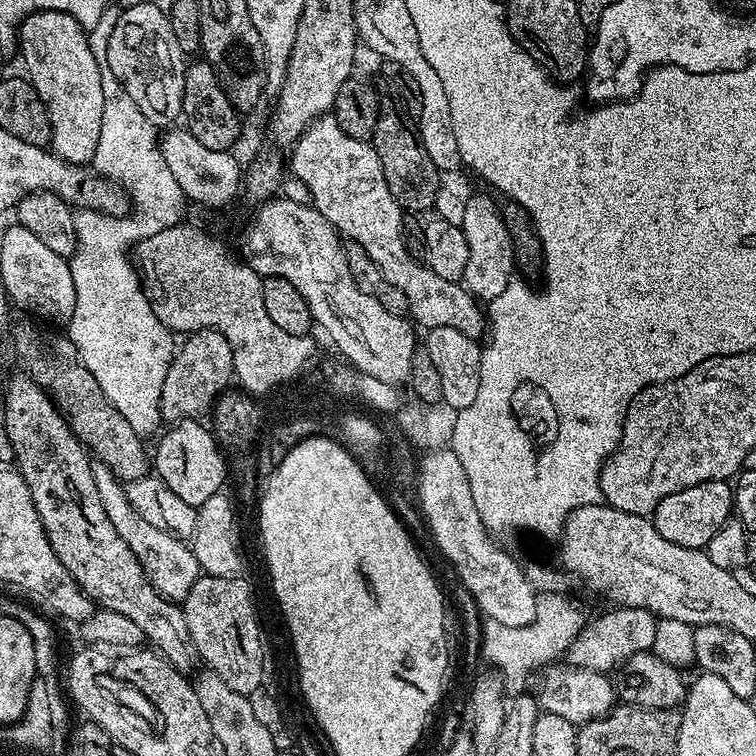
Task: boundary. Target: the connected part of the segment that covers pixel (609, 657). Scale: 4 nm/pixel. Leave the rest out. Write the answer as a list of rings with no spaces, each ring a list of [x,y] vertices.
[[[612,606],[609,612],[601,614],[597,620],[589,619],[566,653],[569,665],[585,668],[591,672],[611,673],[611,668],[623,665],[634,654],[649,651],[655,642],[658,629],[657,617],[644,608]]]

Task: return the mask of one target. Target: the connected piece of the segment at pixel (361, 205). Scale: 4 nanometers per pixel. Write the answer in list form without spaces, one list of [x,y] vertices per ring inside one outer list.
[[[325,114],[294,141],[290,151],[292,172],[308,187],[312,207],[336,227],[345,241],[362,246],[374,258],[374,266],[382,270],[382,278],[406,294],[411,319],[421,329],[454,326],[454,330],[462,330],[462,334],[473,338],[485,335],[485,309],[463,283],[438,278],[427,263],[416,261],[408,253],[404,241],[405,213],[394,194],[390,194],[390,186],[386,186],[382,174],[382,162],[369,141],[350,138],[338,126],[335,115]]]

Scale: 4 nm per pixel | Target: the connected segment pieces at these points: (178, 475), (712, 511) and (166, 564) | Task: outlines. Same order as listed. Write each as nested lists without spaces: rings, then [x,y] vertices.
[[[199,419],[181,420],[173,423],[164,437],[159,437],[160,445],[154,448],[154,472],[166,487],[178,494],[190,507],[197,509],[206,498],[221,491],[225,486],[224,475],[229,475],[230,468],[224,465],[225,453],[216,443],[211,427],[200,425]]]
[[[711,480],[686,490],[678,490],[678,494],[670,494],[670,498],[662,498],[650,519],[658,534],[666,538],[666,542],[674,542],[674,546],[704,550],[714,534],[718,534],[718,530],[733,516],[733,485],[726,480]]]
[[[93,459],[92,473],[94,486],[98,486],[98,498],[102,498],[102,506],[106,506],[106,518],[110,518],[122,542],[126,542],[126,546],[130,546],[130,550],[136,555],[154,590],[165,600],[184,601],[186,594],[190,594],[190,586],[194,586],[196,579],[202,575],[200,563],[196,561],[191,547],[174,534],[150,526],[149,522],[132,509],[125,485],[112,473],[110,466],[106,466],[101,460]]]

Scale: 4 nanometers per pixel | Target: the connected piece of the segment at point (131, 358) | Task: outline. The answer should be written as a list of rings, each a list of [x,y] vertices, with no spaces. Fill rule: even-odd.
[[[107,66],[101,67],[102,94],[102,134],[98,137],[98,150],[94,154],[91,167],[101,177],[107,178],[120,185],[128,194],[130,211],[122,216],[105,216],[102,212],[80,210],[74,218],[76,231],[76,253],[70,257],[74,290],[76,291],[76,305],[70,322],[66,325],[66,335],[74,342],[86,370],[94,374],[98,386],[102,386],[102,394],[122,414],[130,426],[142,438],[155,437],[156,427],[162,424],[160,415],[160,395],[162,382],[166,382],[166,370],[170,370],[172,357],[178,347],[174,333],[158,318],[154,318],[154,310],[150,310],[148,296],[142,287],[139,271],[130,259],[130,249],[140,240],[150,238],[162,230],[181,223],[185,219],[184,204],[186,197],[182,186],[170,174],[170,166],[166,166],[166,158],[162,158],[157,125],[151,124],[134,106],[134,98],[126,94],[126,90],[114,78],[114,74]]]

